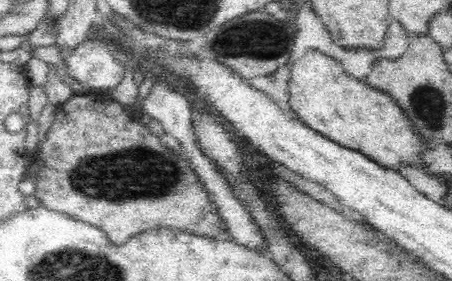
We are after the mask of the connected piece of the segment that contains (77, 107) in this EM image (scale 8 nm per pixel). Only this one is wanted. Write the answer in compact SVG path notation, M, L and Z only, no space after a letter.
M97 93L83 96L74 95L70 100L67 100L67 103L58 105L56 108L57 112L55 114L55 119L48 128L45 140L36 151L39 170L32 176L36 185L33 194L35 194L35 198L39 199L41 207L51 211L61 212L70 218L82 220L87 224L91 224L101 229L105 235L109 237L109 240L116 245L127 244L133 236L137 236L137 234L141 234L141 232L145 232L145 230L153 230L161 227L179 228L199 236L208 237L213 237L215 234L227 230L225 223L223 223L223 219L221 219L222 217L218 214L218 207L211 201L211 197L207 195L205 185L201 183L201 179L199 179L197 173L191 170L191 165L189 165L189 161L187 161L187 156L182 152L179 154L175 153L175 151L167 148L167 146L163 146L163 144L161 144L161 138L154 136L146 124L141 123L139 119L131 116L131 114L125 110L124 105Z

